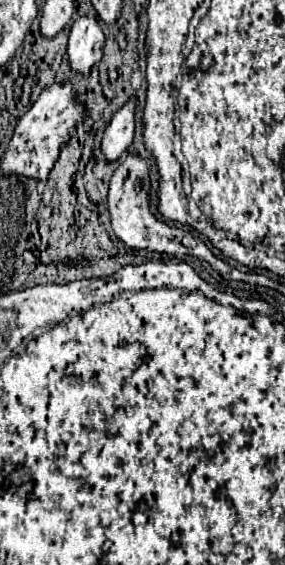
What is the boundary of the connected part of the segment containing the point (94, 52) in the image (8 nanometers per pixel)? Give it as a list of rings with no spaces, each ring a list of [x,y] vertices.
[[[82,16],[78,18],[68,36],[68,62],[74,72],[88,76],[90,70],[100,62],[104,48],[104,34],[96,18]]]

